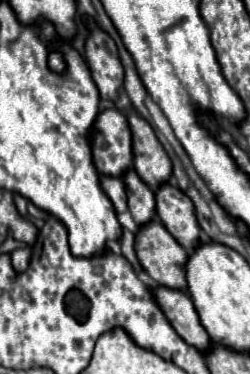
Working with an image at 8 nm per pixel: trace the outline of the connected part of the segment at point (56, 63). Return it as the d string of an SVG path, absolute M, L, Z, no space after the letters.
M50 50L48 52L48 66L52 68L52 72L64 72L66 64L64 64L64 56L60 50Z

